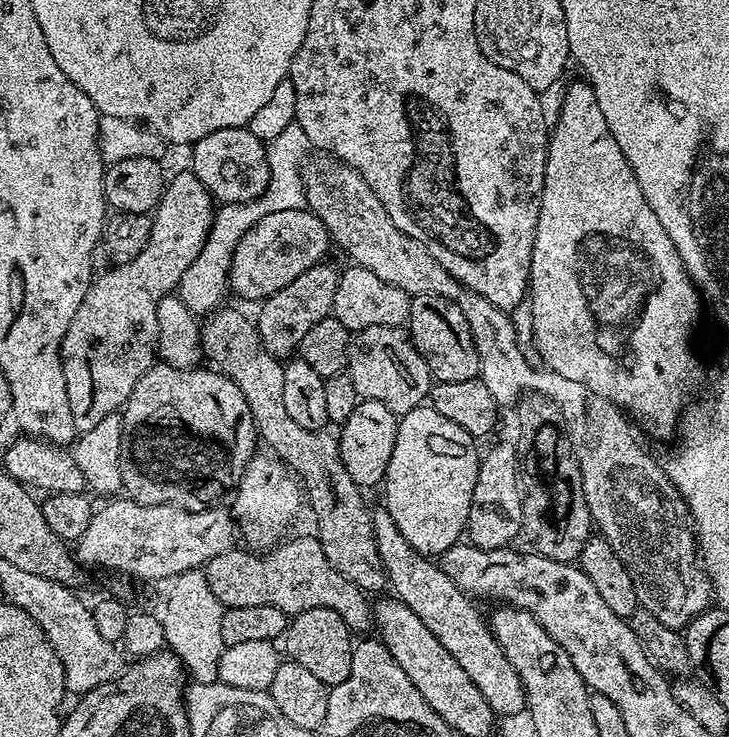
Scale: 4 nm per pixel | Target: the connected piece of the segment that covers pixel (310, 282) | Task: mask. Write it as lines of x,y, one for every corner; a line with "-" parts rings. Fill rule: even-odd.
329,262
315,264
310,270
302,270
290,286
282,286
273,296
259,305
260,313
254,316
257,332
271,356
288,358
299,349
302,338
322,318
332,315
334,294
338,294
340,272
-
292,352
292,353
291,353

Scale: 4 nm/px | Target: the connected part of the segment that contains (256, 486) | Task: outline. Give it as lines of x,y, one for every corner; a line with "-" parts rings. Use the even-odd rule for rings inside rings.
257,454
246,466
243,478
236,485
235,496
236,501
230,504
230,511
239,526
238,532
243,543
252,550
271,550
285,539
284,531
291,526
292,519
300,512
302,485
275,456

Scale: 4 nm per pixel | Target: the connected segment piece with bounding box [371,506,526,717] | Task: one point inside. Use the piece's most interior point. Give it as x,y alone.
419,581

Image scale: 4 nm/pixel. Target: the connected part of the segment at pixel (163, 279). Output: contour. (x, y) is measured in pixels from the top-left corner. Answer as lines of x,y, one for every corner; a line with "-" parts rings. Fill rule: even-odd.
184,170
167,181
164,196
152,219
152,233
149,242
133,261
117,264
101,271
86,290
82,306
78,306
70,321
70,330
62,338
60,357
64,363
66,395
70,398
70,414
74,414
77,433
98,426
102,418
120,412
127,404
138,378
152,367
157,355
158,342
158,301
177,291
182,274
198,258
202,246
212,229
214,201
206,186
191,170

